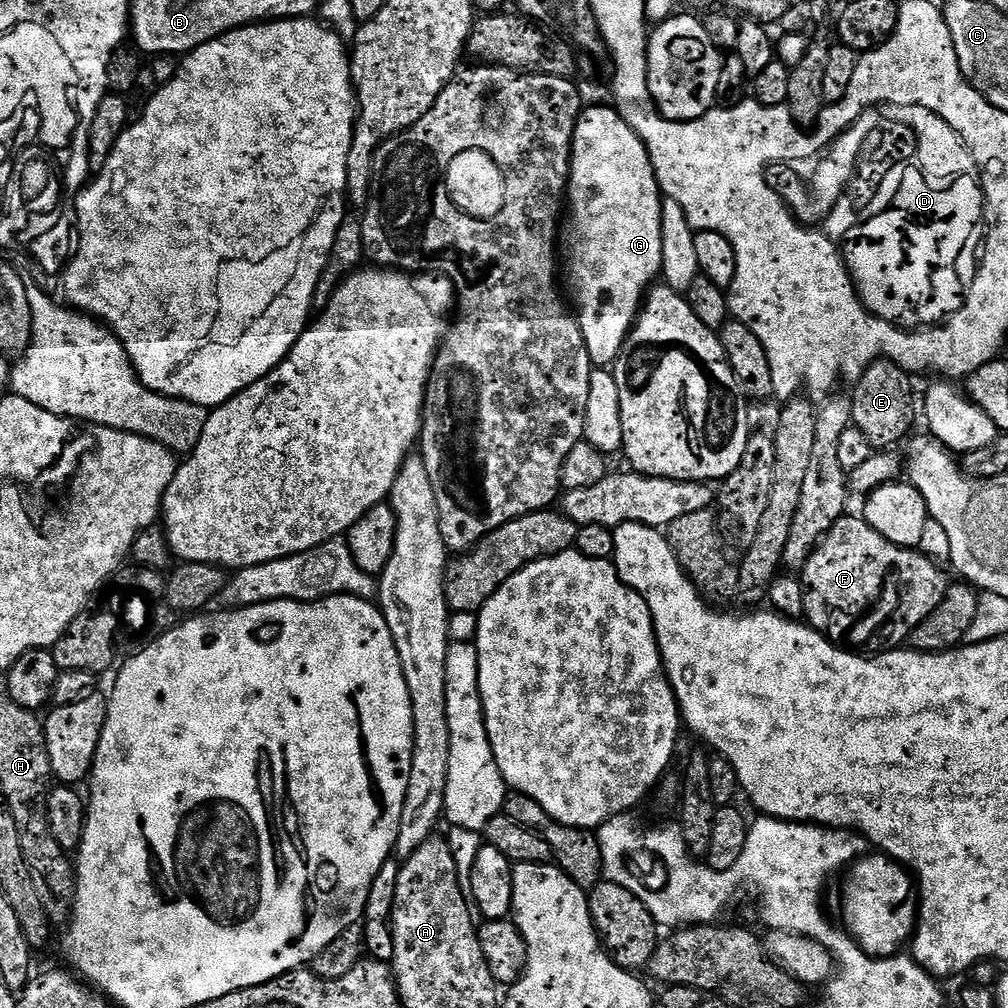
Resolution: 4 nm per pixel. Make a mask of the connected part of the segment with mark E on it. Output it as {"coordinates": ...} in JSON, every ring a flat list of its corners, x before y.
{"coordinates":[[879,359,860,375,853,387,857,388,850,392,853,425,869,439,873,449,892,450,895,444,903,445,909,439,916,416,918,420,918,404,912,401,912,380,913,377,894,362]]}

